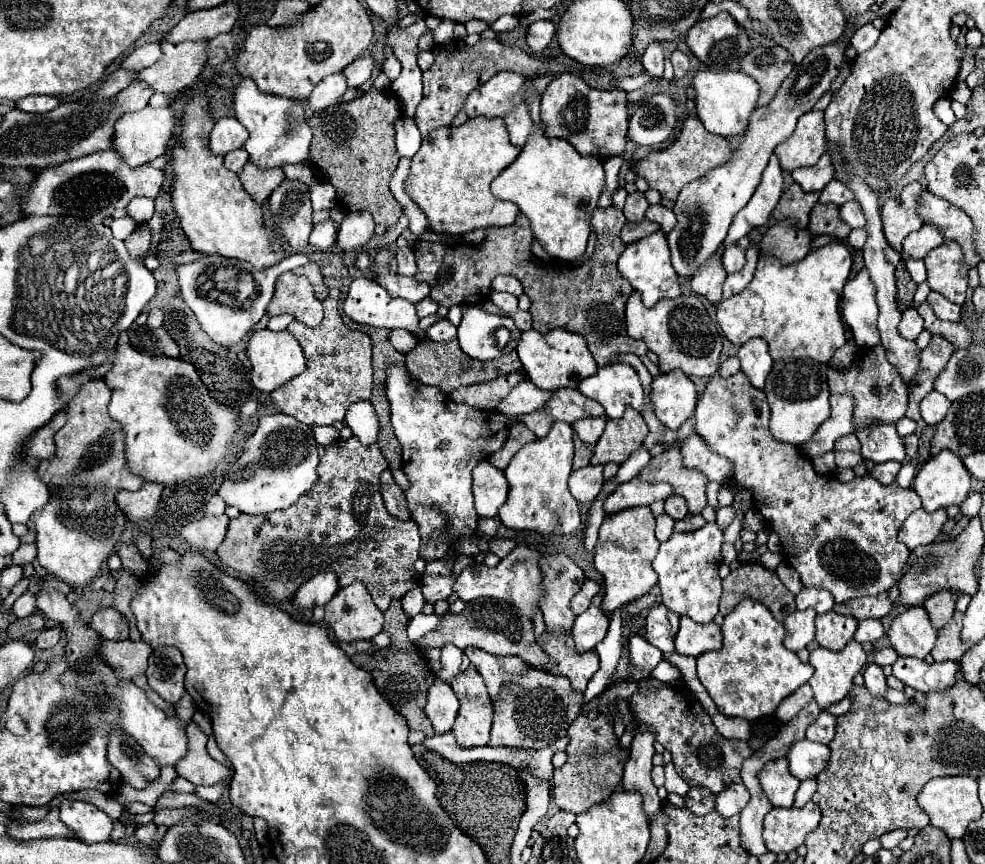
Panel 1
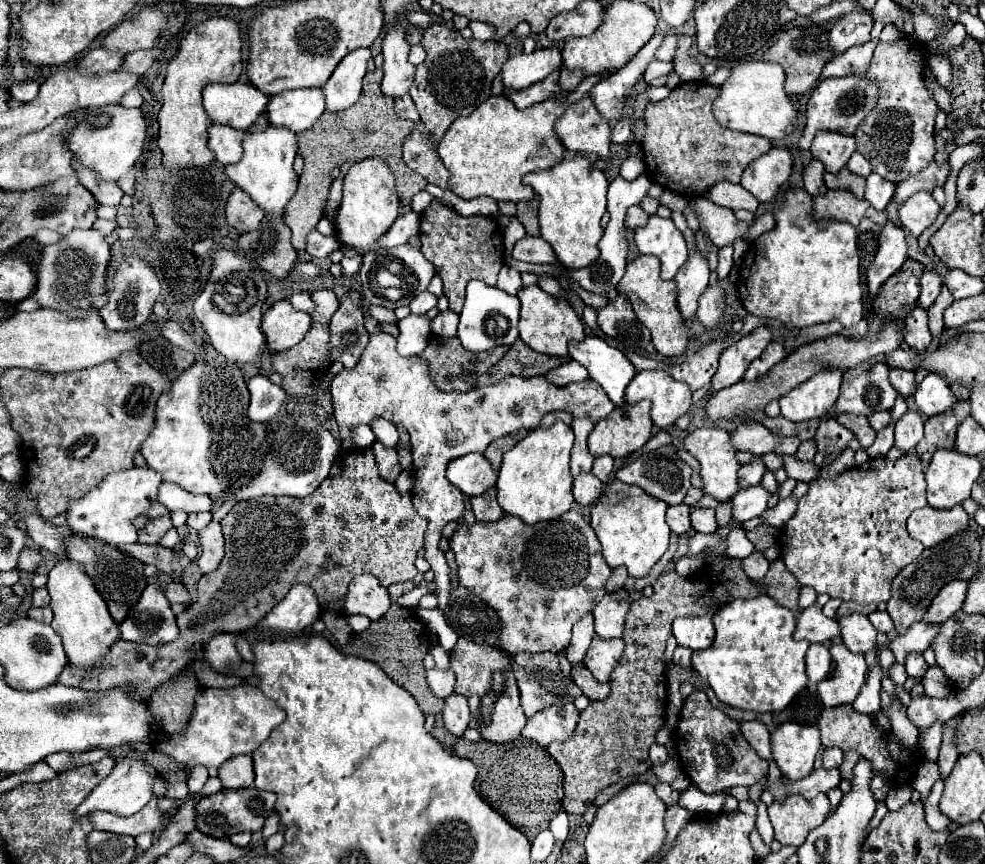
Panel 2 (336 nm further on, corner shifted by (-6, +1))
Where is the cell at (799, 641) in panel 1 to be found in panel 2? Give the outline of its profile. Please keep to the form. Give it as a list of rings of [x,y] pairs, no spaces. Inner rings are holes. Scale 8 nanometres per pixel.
[[[813,604],[799,614],[793,636],[795,636],[795,640],[807,640],[811,644],[827,642],[827,640],[839,636],[839,624],[837,624],[837,620],[823,616],[819,604]]]

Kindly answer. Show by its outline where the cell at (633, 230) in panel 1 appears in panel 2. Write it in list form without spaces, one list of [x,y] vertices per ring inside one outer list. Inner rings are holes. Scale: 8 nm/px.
[[[631,206],[625,214],[625,226],[631,230],[643,228],[647,224],[647,220],[649,220],[649,214],[645,214],[641,206]]]

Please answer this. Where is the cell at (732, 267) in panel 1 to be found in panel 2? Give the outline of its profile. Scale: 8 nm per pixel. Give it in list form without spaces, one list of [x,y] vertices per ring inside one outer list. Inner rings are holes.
[[[695,198],[695,208],[699,222],[707,228],[709,238],[717,248],[733,246],[737,240],[747,242],[751,224],[737,220],[733,216],[733,210],[715,206],[705,198]]]

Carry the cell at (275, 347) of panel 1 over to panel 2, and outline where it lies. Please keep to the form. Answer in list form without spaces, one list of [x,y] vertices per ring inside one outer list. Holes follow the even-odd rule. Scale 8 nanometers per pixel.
[[[281,300],[281,302],[275,302],[263,314],[261,328],[265,332],[271,354],[279,354],[303,340],[303,336],[311,328],[311,318],[295,310],[287,300]]]

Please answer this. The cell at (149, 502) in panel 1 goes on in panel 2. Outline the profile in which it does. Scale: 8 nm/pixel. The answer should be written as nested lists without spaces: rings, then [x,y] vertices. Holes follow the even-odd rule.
[[[165,514],[165,516],[161,516],[161,518],[155,518],[155,520],[147,520],[145,528],[139,530],[139,542],[141,542],[141,544],[157,544],[159,538],[161,538],[169,528],[173,528],[169,514]]]

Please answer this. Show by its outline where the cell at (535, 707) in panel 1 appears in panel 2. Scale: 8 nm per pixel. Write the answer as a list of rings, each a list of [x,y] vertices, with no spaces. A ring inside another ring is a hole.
[[[573,704],[549,706],[527,720],[521,736],[539,746],[547,746],[553,740],[567,740],[573,734],[577,720],[579,712]]]

